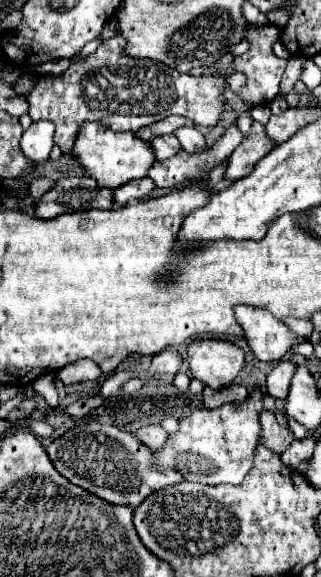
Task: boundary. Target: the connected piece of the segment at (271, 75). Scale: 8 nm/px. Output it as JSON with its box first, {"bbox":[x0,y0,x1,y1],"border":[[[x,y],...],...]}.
{"bbox":[235,26,287,104],"border":[[[265,26],[261,30],[259,28],[249,28],[245,38],[251,42],[251,48],[243,56],[235,58],[237,70],[247,76],[247,86],[243,86],[241,98],[245,102],[251,102],[251,104],[261,104],[261,102],[269,104],[279,94],[279,82],[281,82],[281,76],[283,76],[285,66],[287,66],[287,60],[277,58],[271,50],[273,44],[279,40],[279,28],[275,28],[275,26]]]}

